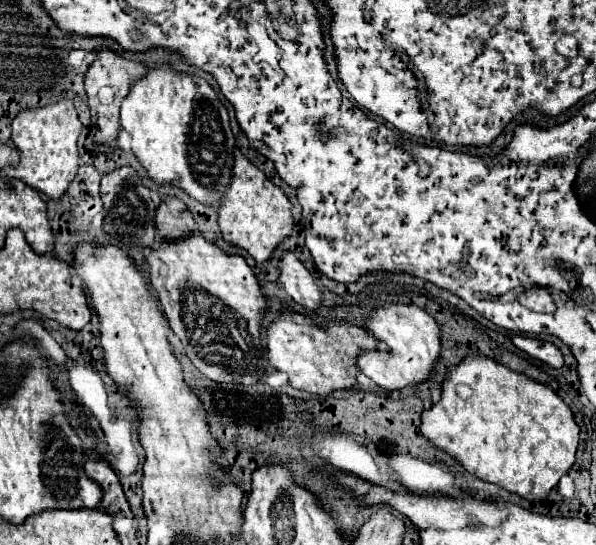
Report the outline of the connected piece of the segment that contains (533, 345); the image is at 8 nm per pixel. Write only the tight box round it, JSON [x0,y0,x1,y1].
[513,335,563,369]

